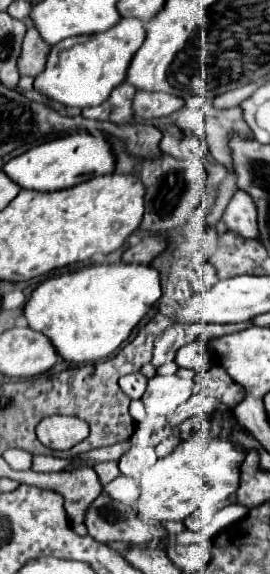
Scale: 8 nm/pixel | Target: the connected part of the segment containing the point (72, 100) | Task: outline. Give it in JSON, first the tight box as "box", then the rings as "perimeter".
{"box":[35,17,148,109],"perimeter":[[[125,17],[119,25],[105,33],[69,37],[53,45],[45,71],[35,79],[35,89],[51,97],[53,101],[63,103],[65,107],[83,109],[91,105],[101,105],[109,97],[109,93],[125,81],[129,63],[147,37],[143,23],[145,25],[148,22],[135,17]]]}

